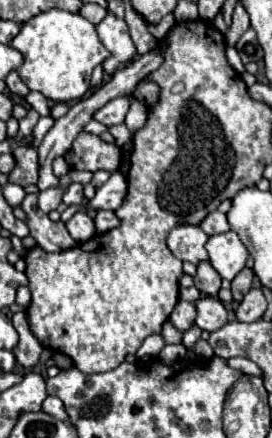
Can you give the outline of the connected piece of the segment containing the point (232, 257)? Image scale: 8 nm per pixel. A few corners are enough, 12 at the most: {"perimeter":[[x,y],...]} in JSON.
{"perimeter":[[232,230],[210,236],[210,264],[226,280],[246,266],[248,250]]}

